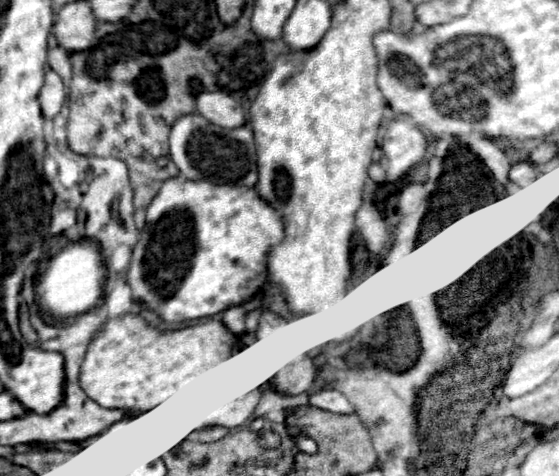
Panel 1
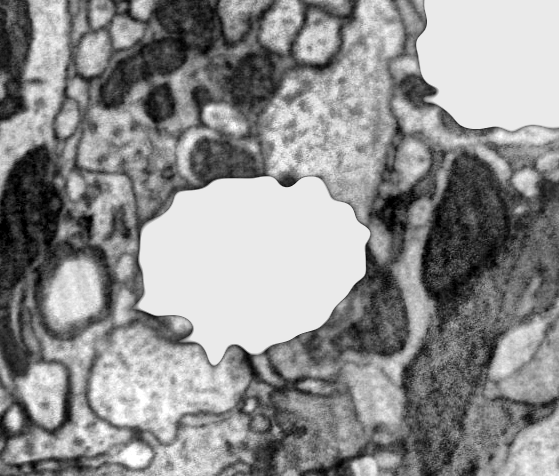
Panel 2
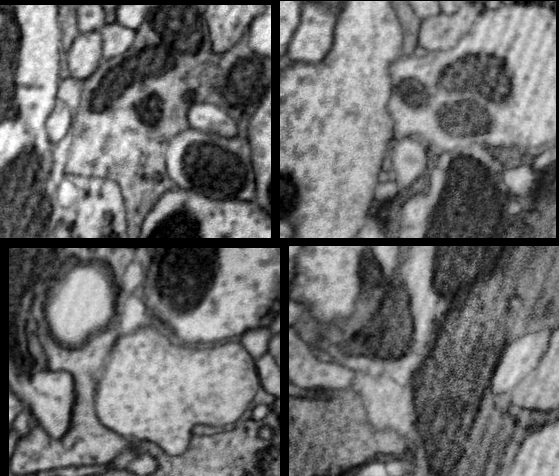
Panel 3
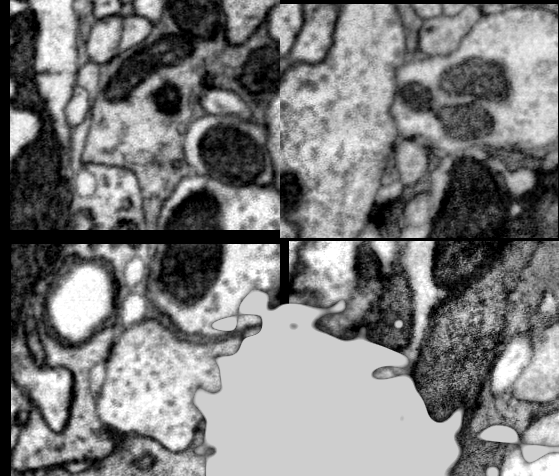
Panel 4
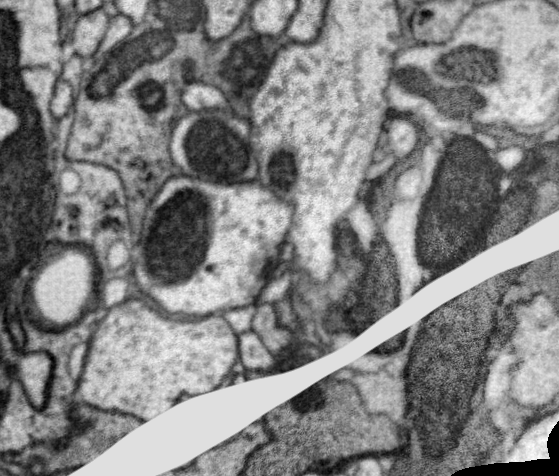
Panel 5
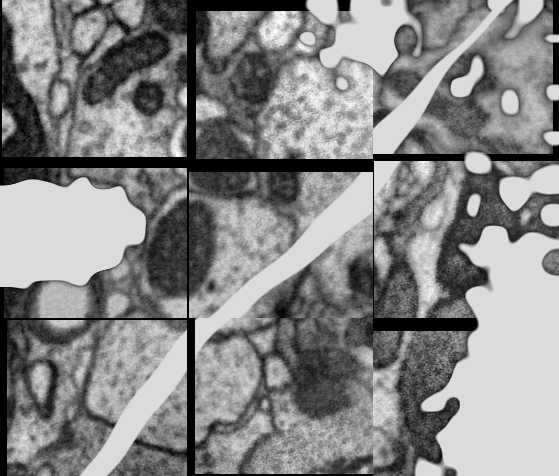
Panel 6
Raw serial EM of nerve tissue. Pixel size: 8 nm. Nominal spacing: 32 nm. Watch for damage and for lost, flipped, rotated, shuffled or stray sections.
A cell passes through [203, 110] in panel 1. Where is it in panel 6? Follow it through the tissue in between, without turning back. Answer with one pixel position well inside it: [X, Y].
[200, 108]

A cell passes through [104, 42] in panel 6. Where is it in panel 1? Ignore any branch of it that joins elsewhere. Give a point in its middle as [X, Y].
[112, 3]

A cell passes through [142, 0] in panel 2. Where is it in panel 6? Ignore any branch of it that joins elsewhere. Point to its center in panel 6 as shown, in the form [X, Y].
[130, 9]

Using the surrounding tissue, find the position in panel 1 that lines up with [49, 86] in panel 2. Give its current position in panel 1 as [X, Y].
[30, 54]

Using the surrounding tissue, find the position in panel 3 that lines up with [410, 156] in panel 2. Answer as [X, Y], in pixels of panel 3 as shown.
[406, 157]

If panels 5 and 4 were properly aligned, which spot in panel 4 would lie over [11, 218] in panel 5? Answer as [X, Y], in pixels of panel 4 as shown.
[27, 223]

